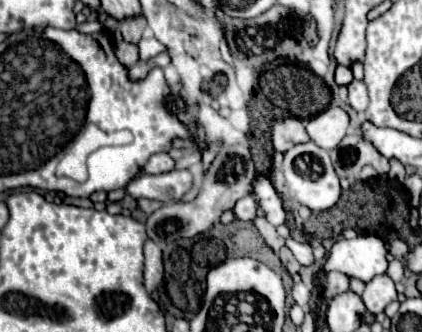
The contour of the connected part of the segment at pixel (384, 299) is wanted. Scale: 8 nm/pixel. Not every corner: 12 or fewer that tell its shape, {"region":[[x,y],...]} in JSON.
{"region":[[377,275],[361,295],[369,313],[381,313],[397,299],[389,275]]}

